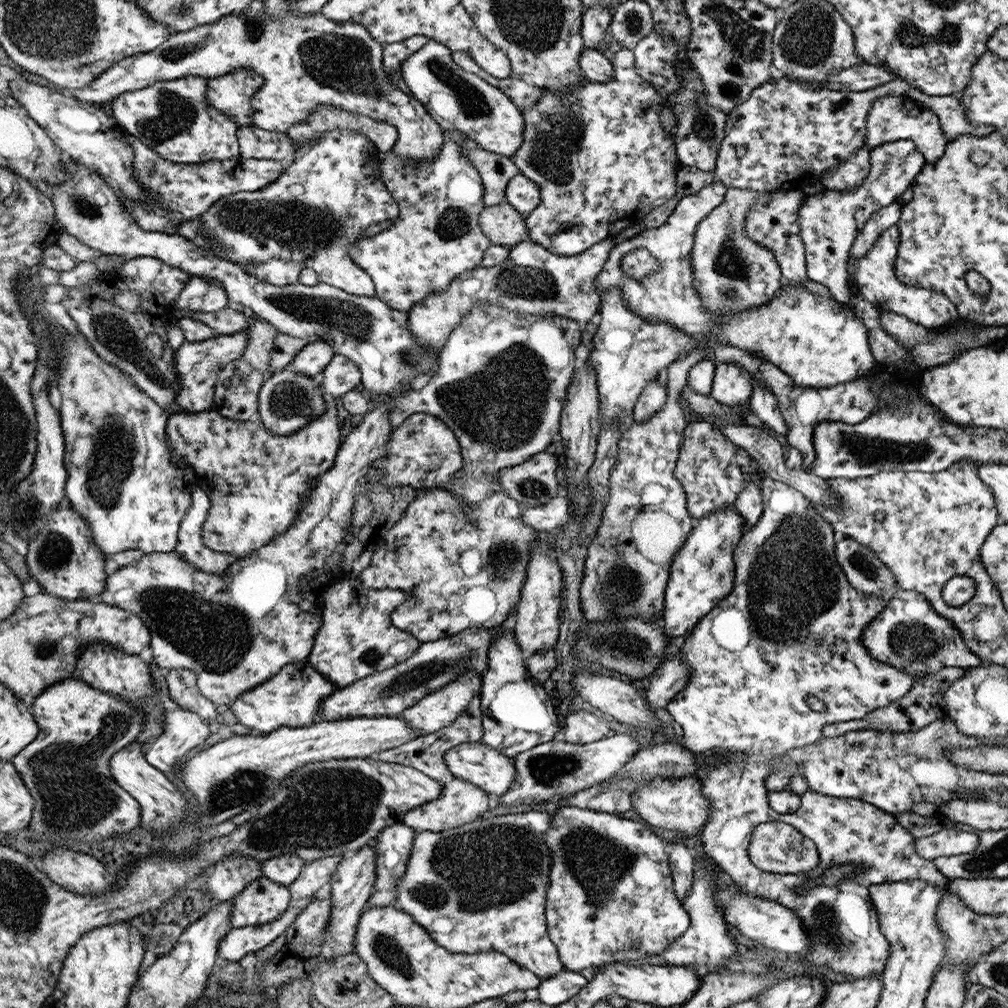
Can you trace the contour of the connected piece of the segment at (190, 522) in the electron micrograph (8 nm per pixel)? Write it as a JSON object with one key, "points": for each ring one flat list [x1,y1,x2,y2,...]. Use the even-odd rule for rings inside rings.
{"points":[[196,486,188,509,179,526,179,544,175,553,192,563,202,574,223,573,232,563,239,560,236,555,215,551,206,545,203,524,210,512,211,497,200,486]]}

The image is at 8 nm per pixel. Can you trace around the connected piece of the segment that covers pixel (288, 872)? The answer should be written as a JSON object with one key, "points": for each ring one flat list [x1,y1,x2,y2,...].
{"points":[[281,854,262,863,262,876,287,887,298,880,305,864,304,860,297,854]]}

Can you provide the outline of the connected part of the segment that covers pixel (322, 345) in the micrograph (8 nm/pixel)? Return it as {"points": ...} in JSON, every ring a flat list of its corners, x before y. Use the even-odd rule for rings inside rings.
{"points":[[325,342,307,343,294,357,288,368,296,370,309,377,320,376,326,365,335,355,333,348]]}

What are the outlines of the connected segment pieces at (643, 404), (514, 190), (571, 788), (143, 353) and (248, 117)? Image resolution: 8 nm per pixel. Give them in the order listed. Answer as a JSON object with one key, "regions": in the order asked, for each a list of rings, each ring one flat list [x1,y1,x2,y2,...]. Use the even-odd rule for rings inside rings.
{"regions":[[[654,379,650,381,641,392,633,408,633,420,644,422,655,416,667,404,668,393,666,381]],[[522,174,508,182,507,196,508,205,516,208,522,216,527,216,536,210,536,206,540,206,540,187]],[[614,734,611,738,608,736,608,738,605,737,590,744,572,744,566,741,558,742,558,740,544,742,544,744,520,753,516,758,517,773,515,781,512,783,510,792,501,796,500,803,507,805,530,803,533,805,535,803,542,804,544,801,548,803,548,801,554,799,554,796,558,799,566,799,577,792,594,786,594,784,606,781,608,777,611,777,618,769,621,769,623,764,626,764,634,757,641,748,636,738,627,736,626,734]],[[136,257,127,259,121,268,102,273,94,283,87,283,83,287,68,287,66,298,63,298,62,302,68,315,76,322,79,332,91,345,91,349,110,365,130,374,136,386,150,398,155,399,160,406,166,408,170,415,188,412,180,408,175,401,179,389,177,372,173,370,175,351,167,344,164,324,173,323,172,303,179,297,186,282,190,280,190,275,179,268,166,265,157,258],[127,290,137,292,141,298,140,310,136,314,118,308,113,300,115,294],[150,334,157,334,164,342,159,357,146,348,145,337]],[[236,69,228,74,207,79,207,103,223,110,239,128,253,124,253,94,263,86,265,78,252,69]]]}

